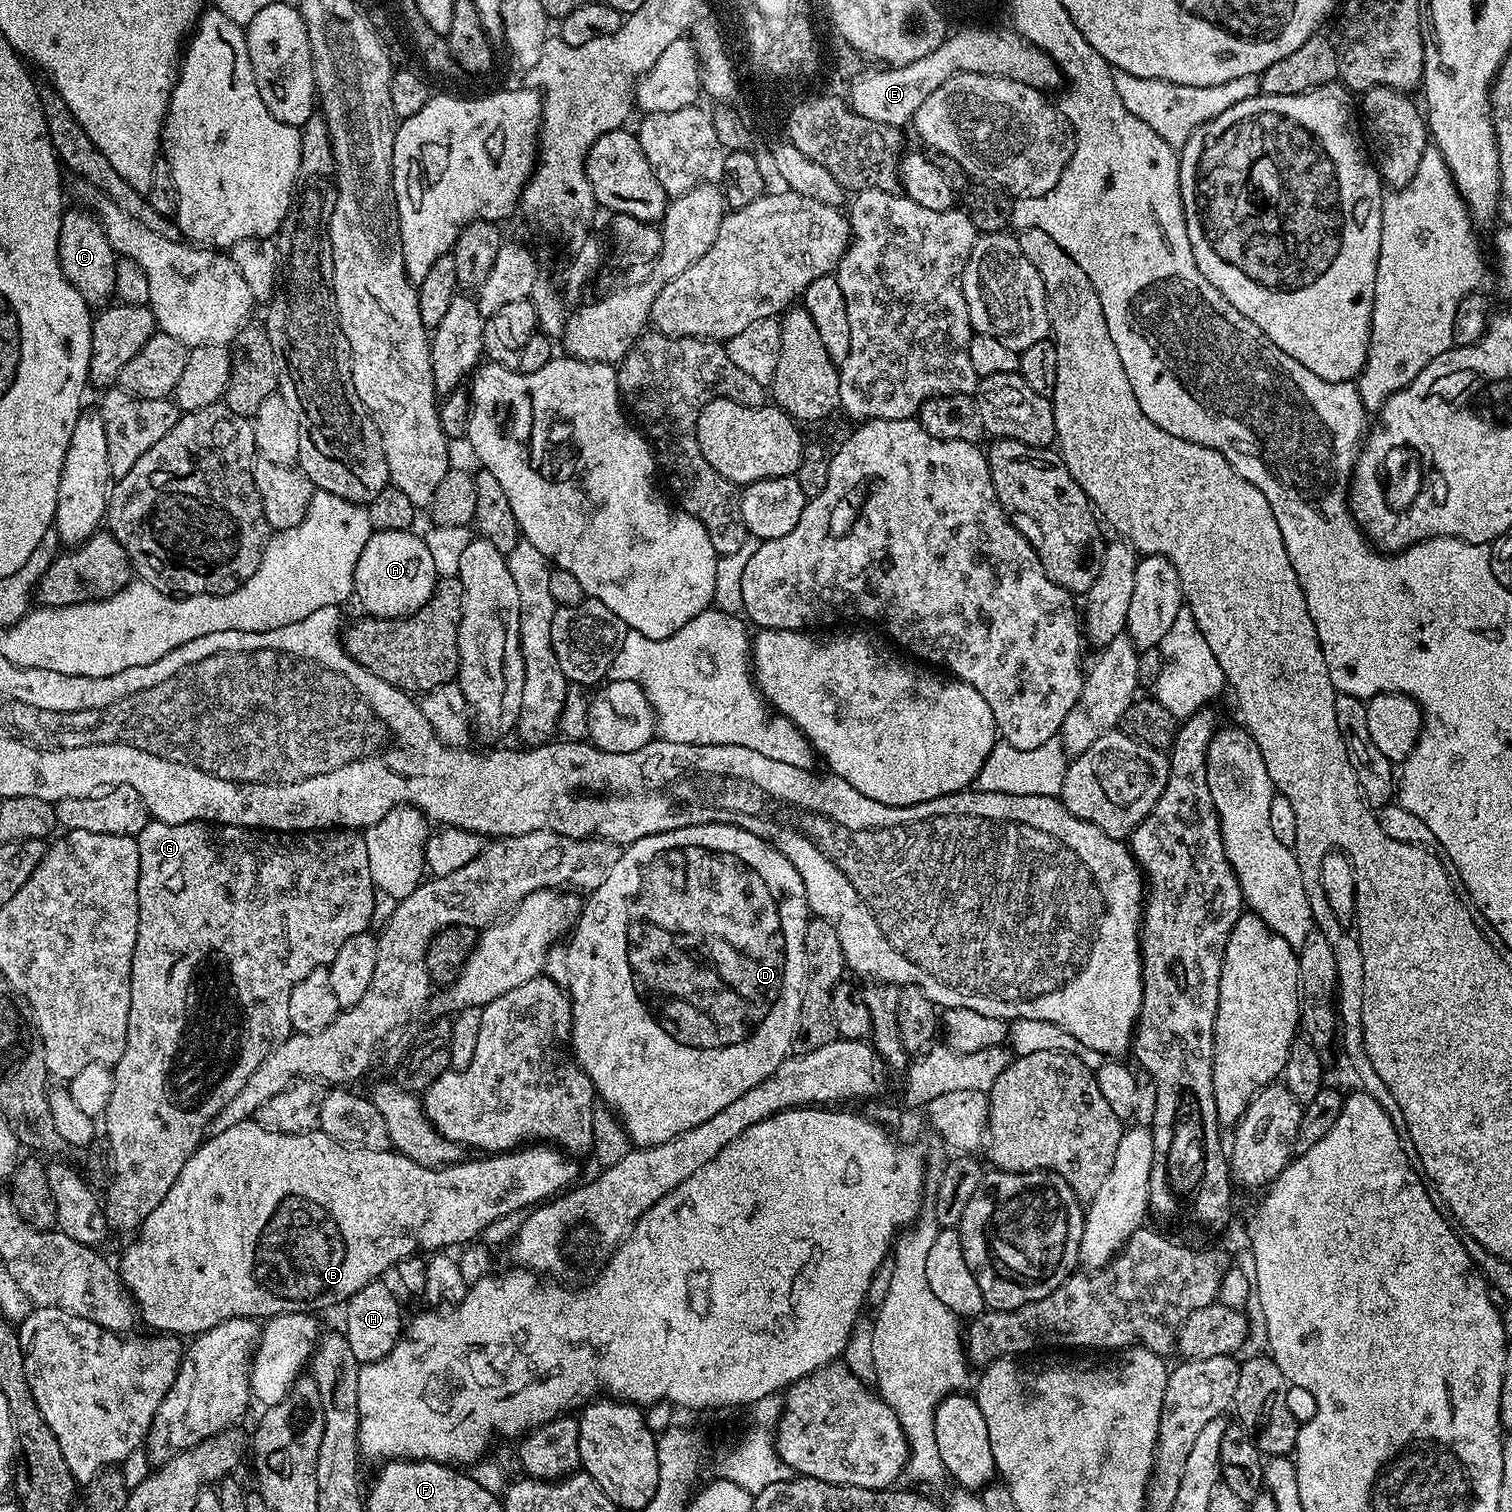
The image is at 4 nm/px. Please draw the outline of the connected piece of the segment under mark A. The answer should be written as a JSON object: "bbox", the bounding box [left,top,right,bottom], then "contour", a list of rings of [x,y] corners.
{"bbox":[354,531,437,620],"contour":[[[373,531],[358,558],[354,570],[354,596],[360,599],[363,611],[369,616],[381,616],[387,620],[398,620],[413,616],[432,597],[437,582],[434,562],[430,550],[426,550],[423,535],[415,531]]]}

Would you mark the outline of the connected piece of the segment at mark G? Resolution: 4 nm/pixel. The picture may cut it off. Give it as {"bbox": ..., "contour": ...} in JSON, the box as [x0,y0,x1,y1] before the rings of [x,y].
{"bbox":[102,819,378,1233],"contour":[[[149,819],[148,825],[134,839],[138,846],[140,873],[138,874],[138,938],[134,946],[132,973],[130,974],[130,1018],[126,1022],[126,1050],[122,1050],[122,1058],[118,1058],[118,1062],[112,1068],[110,1102],[106,1102],[106,1110],[102,1117],[102,1132],[108,1139],[109,1150],[111,1152],[111,1177],[106,1185],[106,1191],[102,1196],[104,1221],[108,1224],[109,1229],[116,1231],[117,1228],[120,1232],[130,1231],[129,1233],[139,1229],[141,1222],[146,1218],[150,1218],[151,1212],[158,1207],[158,1202],[162,1202],[162,1198],[166,1198],[166,1193],[169,1192],[170,1186],[174,1186],[178,1174],[182,1174],[182,1166],[186,1166],[186,1162],[192,1157],[193,1152],[200,1147],[202,1141],[205,1139],[206,1133],[209,1131],[213,1118],[222,1110],[222,1106],[226,1106],[226,1102],[230,1102],[230,1098],[234,1098],[234,1094],[238,1094],[238,1090],[242,1090],[242,1086],[246,1086],[246,1078],[250,1078],[250,1074],[254,1074],[254,1070],[258,1070],[258,1066],[262,1066],[262,1058],[266,1058],[266,1054],[270,1054],[272,1048],[278,1047],[287,1036],[292,1035],[293,1029],[289,1015],[290,992],[292,987],[300,979],[306,978],[316,968],[322,968],[331,964],[334,954],[338,954],[338,950],[342,950],[342,945],[347,939],[354,938],[354,934],[362,934],[363,932],[369,931],[371,916],[374,914],[375,896],[378,891],[377,881],[370,874],[366,842],[364,841],[363,835],[356,830],[270,832],[259,828],[239,828],[233,824],[213,824],[199,820],[186,822],[185,824],[171,824],[170,822]]]}

